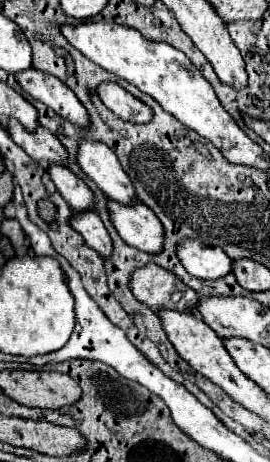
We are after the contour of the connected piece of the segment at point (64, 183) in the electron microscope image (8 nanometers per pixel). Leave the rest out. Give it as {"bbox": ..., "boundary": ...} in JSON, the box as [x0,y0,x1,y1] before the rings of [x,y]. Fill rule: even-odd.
{"bbox":[49,166,95,212],"boundary":[[[49,166],[49,176],[53,184],[57,186],[57,192],[65,198],[65,202],[71,206],[73,212],[85,212],[95,210],[95,200],[91,188],[77,178],[69,168],[65,166]]]}

